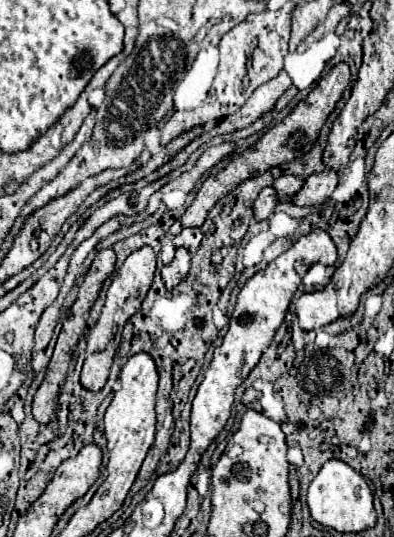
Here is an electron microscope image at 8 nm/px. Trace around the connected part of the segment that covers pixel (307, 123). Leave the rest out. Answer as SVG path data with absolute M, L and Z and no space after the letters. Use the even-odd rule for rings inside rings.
M340 62L336 64L326 76L320 78L318 86L308 94L306 100L298 102L298 106L280 122L276 124L274 128L270 128L252 148L248 148L246 152L242 152L240 156L236 156L222 172L218 172L218 176L212 180L204 180L204 184L200 186L194 202L188 206L188 210L184 212L184 216L180 218L182 226L184 228L190 228L190 226L202 226L206 216L208 216L208 210L220 200L224 198L228 192L232 192L240 182L252 178L252 176L258 176L258 174L264 174L268 172L270 168L274 166L280 166L284 162L290 162L290 160L296 160L296 158L302 158L306 152L310 152L310 148L314 146L316 138L318 138L318 132L320 128L324 126L326 118L330 116L330 112L336 108L336 102L342 98L344 94L344 88L350 84L350 66L346 62Z

